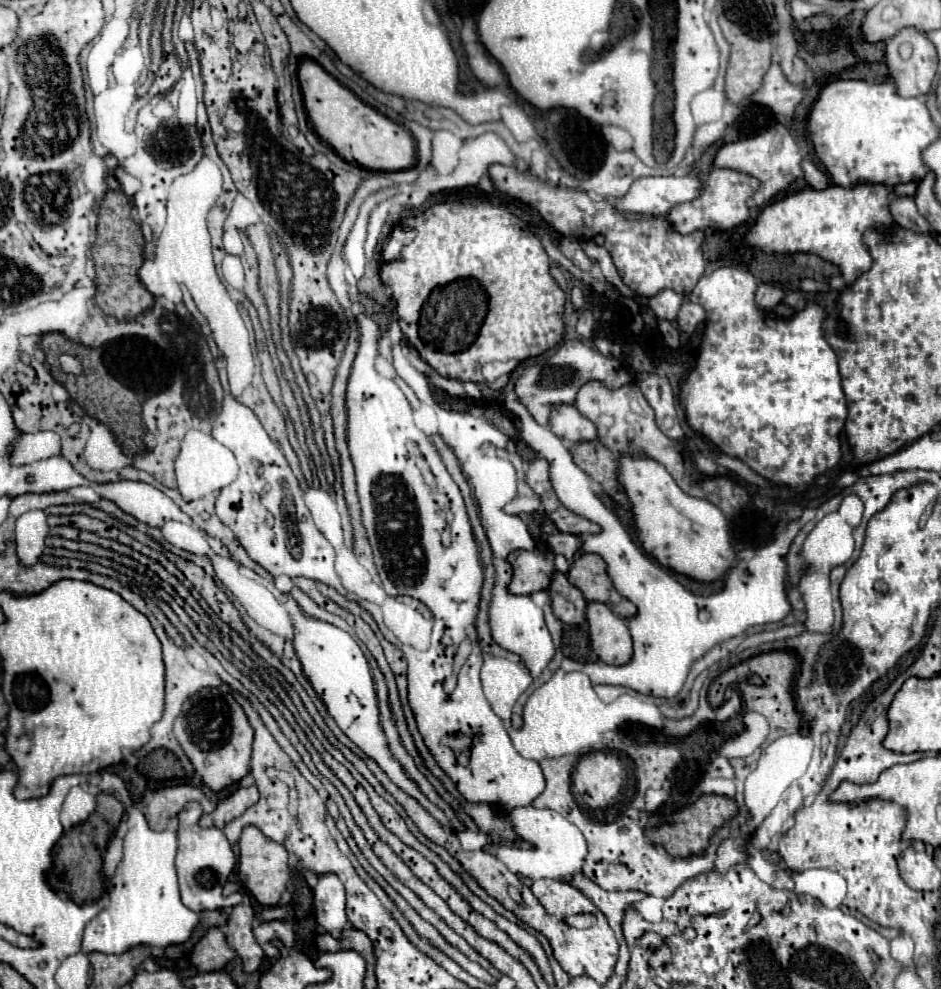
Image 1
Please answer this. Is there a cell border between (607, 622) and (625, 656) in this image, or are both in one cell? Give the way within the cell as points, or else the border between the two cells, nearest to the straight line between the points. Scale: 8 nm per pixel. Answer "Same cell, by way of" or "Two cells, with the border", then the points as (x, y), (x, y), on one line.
Same cell, by way of (614, 647)

